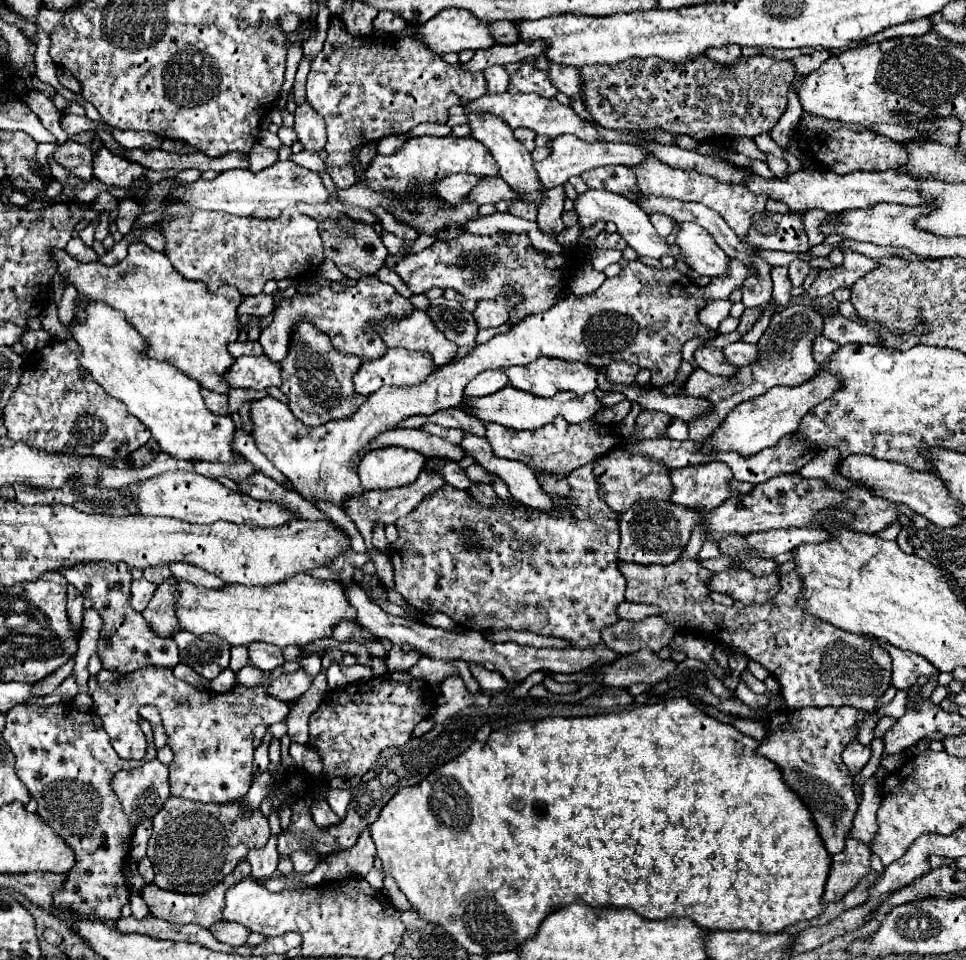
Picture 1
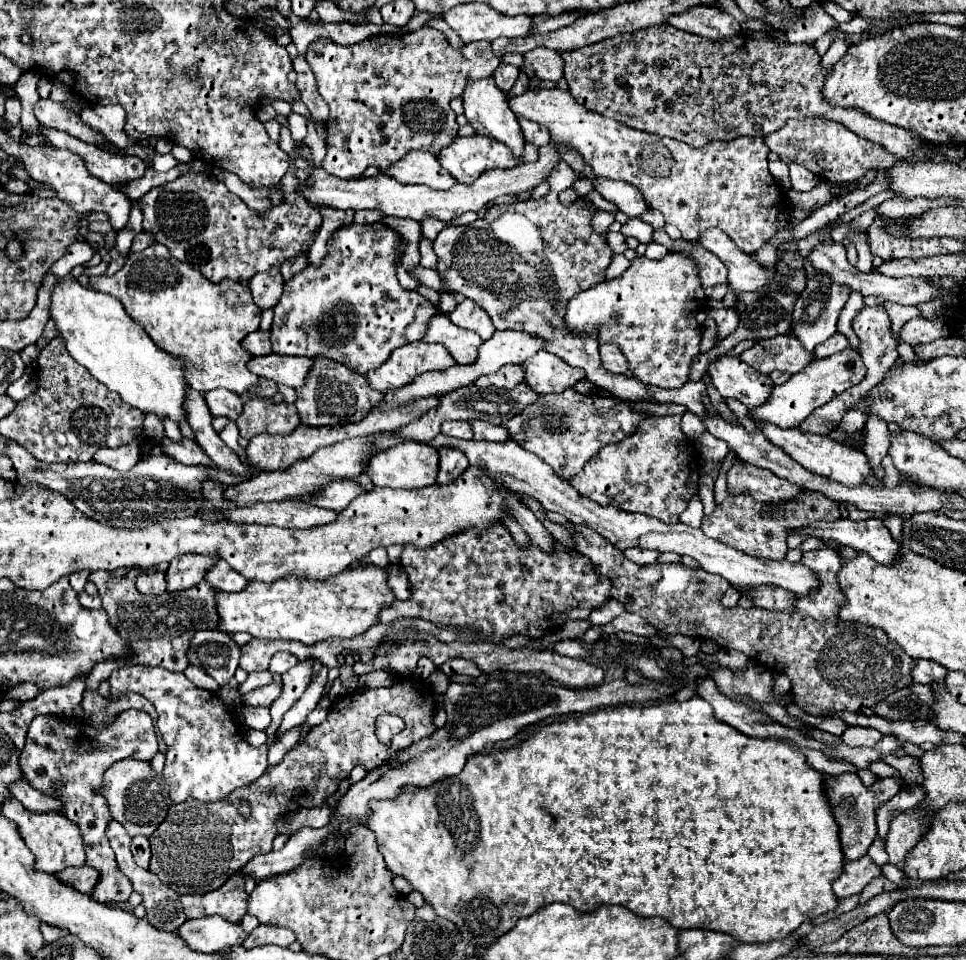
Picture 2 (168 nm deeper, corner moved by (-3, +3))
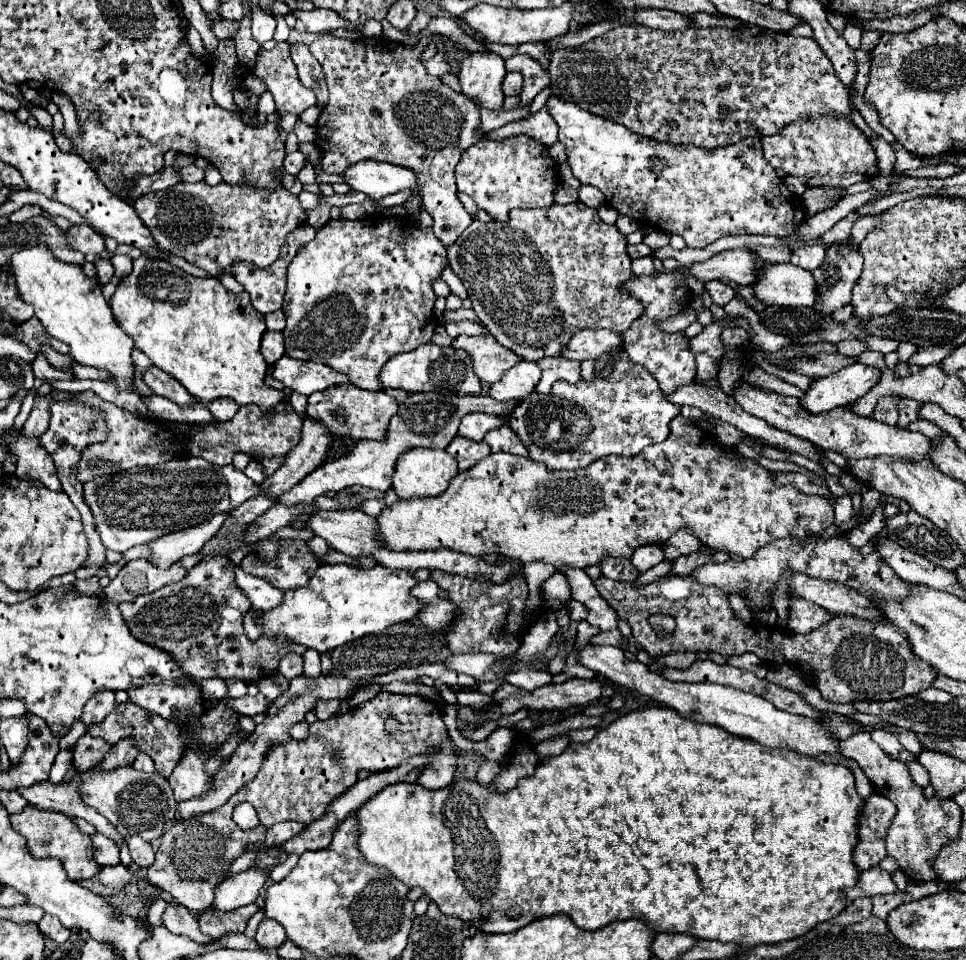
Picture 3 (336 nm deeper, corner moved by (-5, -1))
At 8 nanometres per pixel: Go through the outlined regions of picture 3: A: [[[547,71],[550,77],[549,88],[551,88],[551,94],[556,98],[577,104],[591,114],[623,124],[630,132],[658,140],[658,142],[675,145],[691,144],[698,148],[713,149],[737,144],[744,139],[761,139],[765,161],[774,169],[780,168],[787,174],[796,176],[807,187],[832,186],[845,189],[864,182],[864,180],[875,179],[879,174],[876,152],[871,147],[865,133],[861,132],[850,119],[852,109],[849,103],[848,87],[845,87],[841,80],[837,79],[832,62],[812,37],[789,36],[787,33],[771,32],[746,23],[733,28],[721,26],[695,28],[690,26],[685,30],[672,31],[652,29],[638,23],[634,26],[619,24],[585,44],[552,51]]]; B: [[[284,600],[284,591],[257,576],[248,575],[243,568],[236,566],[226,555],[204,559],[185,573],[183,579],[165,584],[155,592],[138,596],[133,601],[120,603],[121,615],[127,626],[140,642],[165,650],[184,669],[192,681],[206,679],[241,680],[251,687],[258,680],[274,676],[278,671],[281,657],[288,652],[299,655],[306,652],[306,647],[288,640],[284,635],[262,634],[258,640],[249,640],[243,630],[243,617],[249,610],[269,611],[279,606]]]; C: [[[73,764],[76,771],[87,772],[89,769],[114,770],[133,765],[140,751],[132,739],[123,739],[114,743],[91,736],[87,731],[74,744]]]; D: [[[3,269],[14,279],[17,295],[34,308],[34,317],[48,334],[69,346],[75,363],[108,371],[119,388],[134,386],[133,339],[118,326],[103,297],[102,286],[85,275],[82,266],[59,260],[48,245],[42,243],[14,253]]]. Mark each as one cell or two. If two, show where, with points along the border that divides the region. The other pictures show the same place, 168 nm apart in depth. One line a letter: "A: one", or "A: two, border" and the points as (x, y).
A: two, border (849, 117), (827, 114), (816, 117), (801, 116), (790, 121), (772, 135), (759, 138)
B: two, border (236, 566), (234, 568), (234, 580), (250, 601), (252, 608)
C: two, border (114, 743), (104, 758), (94, 767)
D: one

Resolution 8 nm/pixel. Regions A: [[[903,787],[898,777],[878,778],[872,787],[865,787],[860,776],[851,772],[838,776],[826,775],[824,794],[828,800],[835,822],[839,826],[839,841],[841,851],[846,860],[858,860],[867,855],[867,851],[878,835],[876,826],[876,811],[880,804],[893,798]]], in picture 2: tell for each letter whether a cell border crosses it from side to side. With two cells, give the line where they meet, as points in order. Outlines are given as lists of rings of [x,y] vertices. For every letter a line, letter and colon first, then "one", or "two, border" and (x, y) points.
A: one

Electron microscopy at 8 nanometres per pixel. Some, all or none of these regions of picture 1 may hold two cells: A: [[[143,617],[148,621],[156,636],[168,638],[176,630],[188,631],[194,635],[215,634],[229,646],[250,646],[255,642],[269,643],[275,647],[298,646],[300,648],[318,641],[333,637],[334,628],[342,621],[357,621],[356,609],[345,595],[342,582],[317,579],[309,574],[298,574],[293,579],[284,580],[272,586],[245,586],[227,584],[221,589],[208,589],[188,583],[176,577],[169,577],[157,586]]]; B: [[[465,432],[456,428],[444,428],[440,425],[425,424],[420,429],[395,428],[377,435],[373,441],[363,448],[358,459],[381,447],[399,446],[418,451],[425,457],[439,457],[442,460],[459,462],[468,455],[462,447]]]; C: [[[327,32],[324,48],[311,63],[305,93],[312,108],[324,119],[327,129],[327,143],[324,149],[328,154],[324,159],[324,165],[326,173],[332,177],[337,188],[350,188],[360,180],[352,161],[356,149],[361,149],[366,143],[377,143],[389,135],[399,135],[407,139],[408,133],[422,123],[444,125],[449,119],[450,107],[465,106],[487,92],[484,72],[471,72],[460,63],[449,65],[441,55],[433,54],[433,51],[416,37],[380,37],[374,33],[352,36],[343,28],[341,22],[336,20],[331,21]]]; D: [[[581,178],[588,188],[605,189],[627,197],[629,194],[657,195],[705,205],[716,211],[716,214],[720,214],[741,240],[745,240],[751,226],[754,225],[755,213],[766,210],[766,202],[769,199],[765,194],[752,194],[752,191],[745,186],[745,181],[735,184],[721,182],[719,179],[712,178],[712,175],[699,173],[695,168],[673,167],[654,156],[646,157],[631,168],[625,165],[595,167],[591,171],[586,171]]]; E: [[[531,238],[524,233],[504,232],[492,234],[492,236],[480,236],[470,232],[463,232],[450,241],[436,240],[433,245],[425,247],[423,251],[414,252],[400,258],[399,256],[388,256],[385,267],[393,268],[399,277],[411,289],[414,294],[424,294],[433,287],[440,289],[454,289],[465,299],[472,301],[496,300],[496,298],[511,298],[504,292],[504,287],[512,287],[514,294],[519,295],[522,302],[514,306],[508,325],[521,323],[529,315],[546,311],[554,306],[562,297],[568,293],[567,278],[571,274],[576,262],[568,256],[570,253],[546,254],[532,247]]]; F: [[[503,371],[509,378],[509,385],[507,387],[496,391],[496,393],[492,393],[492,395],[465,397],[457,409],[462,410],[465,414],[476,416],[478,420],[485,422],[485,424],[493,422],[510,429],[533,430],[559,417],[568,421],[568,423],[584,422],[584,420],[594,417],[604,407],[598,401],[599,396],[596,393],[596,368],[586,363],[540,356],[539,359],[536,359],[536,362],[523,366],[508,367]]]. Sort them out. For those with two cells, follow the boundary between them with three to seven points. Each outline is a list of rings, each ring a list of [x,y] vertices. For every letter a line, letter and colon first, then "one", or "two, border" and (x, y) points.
A: two, border (177, 580), (176, 605), (173, 609), (178, 628)
B: two, border (421, 429), (452, 443), (460, 444)
C: one
D: two, border (631, 168), (637, 189), (641, 193)
E: one
F: two, border (509, 384), (544, 397), (560, 391), (570, 391), (577, 395), (595, 392)

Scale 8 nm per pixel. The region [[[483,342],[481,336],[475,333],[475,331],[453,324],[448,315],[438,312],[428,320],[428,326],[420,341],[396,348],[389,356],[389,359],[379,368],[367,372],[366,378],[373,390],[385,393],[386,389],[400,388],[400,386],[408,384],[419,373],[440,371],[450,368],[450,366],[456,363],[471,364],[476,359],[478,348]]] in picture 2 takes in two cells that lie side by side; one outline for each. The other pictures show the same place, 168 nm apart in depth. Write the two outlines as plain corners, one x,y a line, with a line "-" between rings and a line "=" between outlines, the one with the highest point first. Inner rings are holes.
435,313
428,320
428,326
420,341
439,343
449,351
452,360
459,364
471,364
477,357
483,339
475,331
453,324
448,315
=
417,341
396,348
379,368
367,372
366,378
373,390
385,393
386,389
408,384
419,373
440,371
454,364
443,345

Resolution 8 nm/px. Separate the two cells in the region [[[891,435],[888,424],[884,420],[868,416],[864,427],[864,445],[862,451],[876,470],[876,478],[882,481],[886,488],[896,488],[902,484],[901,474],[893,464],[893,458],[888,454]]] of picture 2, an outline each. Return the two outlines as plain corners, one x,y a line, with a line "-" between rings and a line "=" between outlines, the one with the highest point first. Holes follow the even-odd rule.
868,416
867,423
864,427
864,445
862,451
866,453
867,459
876,470
876,478
879,481
884,479
884,469
881,467
883,457
888,454
891,435
888,430
888,424
884,420
=
886,454
885,457
883,457
881,467
884,469
884,479
882,481
883,486
886,488
896,488
897,486
900,486
902,484
901,482
901,474
895,468
895,464
893,464
893,458
889,456
889,454

